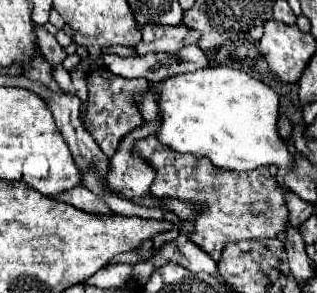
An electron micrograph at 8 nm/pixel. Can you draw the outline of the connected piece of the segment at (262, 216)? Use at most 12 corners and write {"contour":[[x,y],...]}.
{"contour":[[156,137],[134,143],[152,195],[204,201],[192,241],[214,261],[226,243],[288,227],[268,169],[216,171]]}

